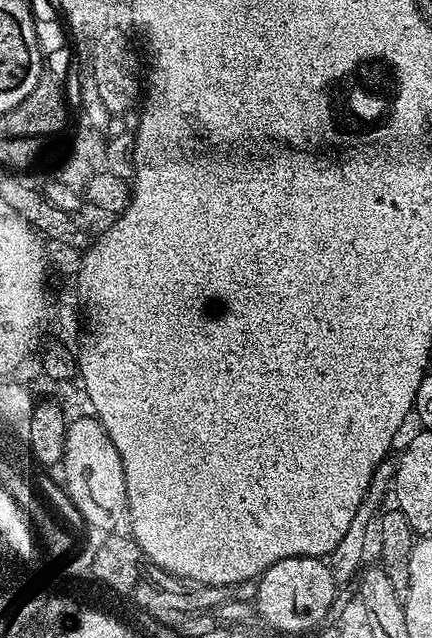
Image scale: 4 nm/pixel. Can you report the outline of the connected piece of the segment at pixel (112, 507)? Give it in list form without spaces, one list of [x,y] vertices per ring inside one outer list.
[[[78,416],[67,425],[60,470],[61,485],[72,504],[80,508],[80,516],[84,516],[89,529],[114,532],[121,522],[123,525],[128,514],[124,464],[120,460],[120,452],[116,452],[116,444],[112,444],[108,432],[104,432],[97,418]]]

